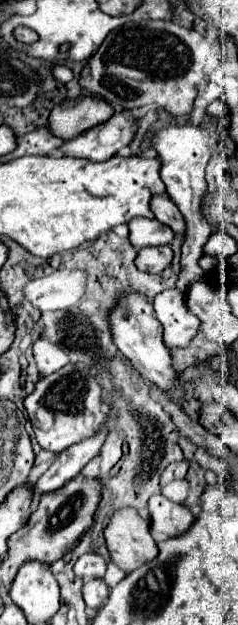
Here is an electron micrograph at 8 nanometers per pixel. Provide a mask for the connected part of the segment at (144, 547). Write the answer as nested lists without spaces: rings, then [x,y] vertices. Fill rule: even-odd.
[[[125,507],[111,515],[105,527],[105,543],[111,563],[125,573],[135,571],[157,555],[157,545],[149,533],[149,521],[143,519],[135,507]]]

